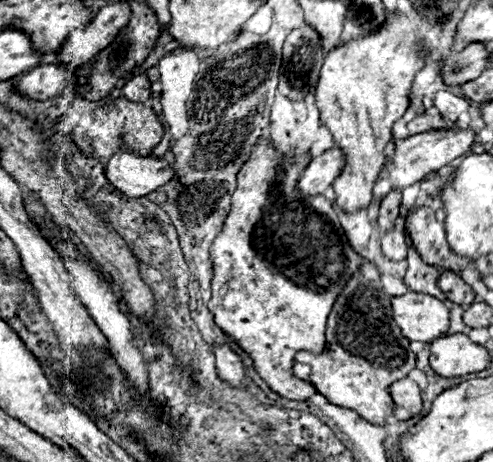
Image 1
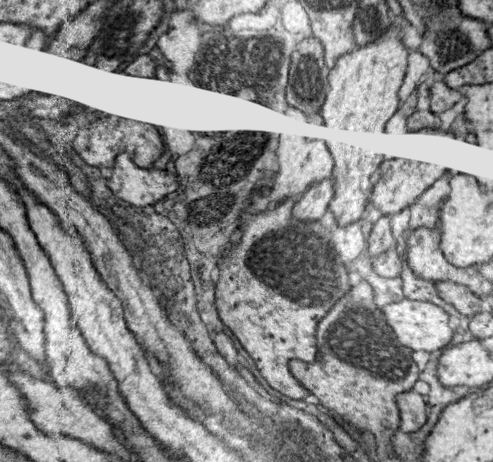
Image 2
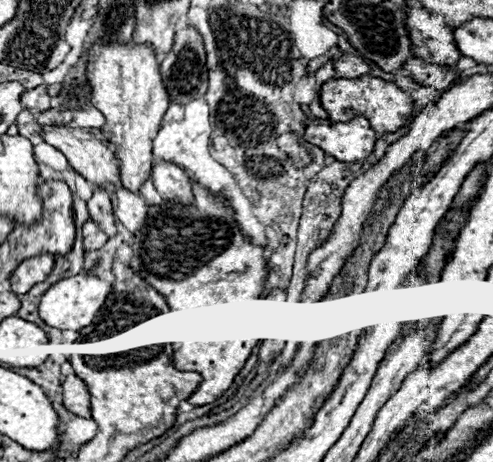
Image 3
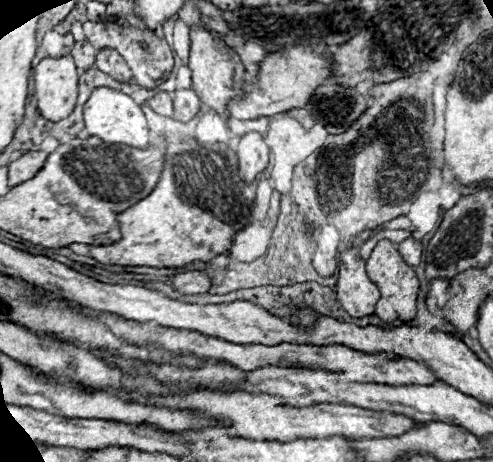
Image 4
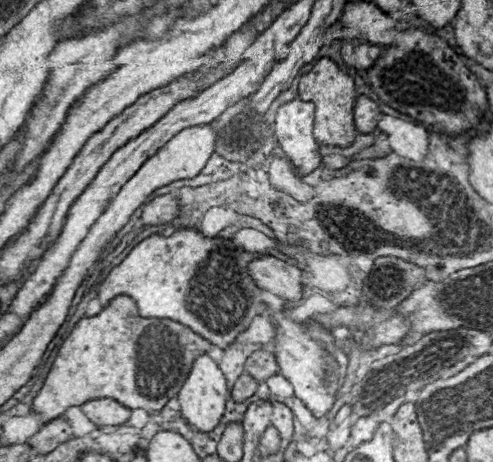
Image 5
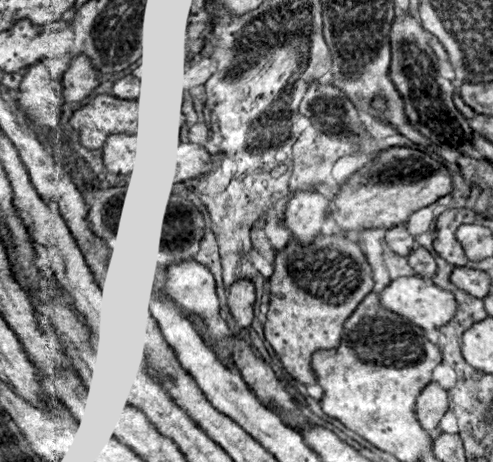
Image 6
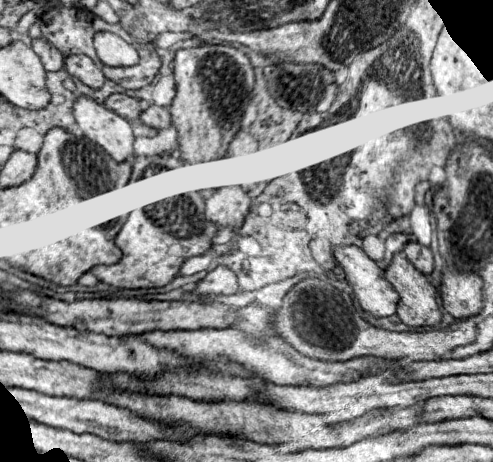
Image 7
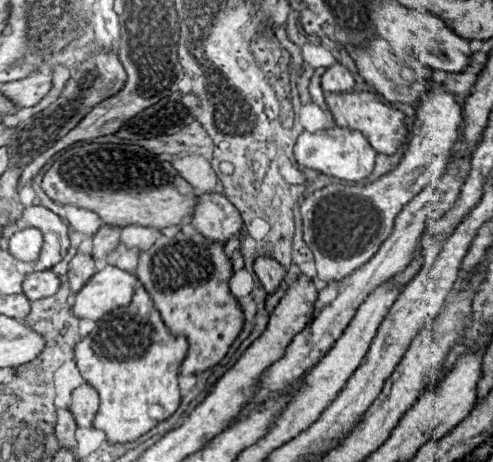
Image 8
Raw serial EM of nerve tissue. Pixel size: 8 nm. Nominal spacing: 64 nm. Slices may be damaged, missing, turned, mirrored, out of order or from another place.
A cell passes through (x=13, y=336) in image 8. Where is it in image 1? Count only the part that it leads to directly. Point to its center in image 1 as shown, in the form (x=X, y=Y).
(x=458, y=355)

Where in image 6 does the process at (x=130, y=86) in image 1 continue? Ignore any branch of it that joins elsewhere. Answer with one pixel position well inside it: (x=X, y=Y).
(x=129, y=88)

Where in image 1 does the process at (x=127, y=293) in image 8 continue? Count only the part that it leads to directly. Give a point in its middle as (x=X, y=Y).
(x=420, y=318)

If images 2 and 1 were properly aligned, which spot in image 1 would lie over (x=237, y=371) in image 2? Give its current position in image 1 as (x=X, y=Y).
(x=233, y=372)

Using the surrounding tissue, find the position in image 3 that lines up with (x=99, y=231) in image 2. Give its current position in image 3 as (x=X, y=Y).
(x=388, y=195)

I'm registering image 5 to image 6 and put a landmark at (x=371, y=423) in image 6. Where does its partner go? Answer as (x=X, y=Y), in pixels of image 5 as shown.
(x=74, y=361)

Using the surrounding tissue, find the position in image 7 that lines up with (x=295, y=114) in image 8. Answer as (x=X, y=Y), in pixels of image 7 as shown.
(x=362, y=231)

